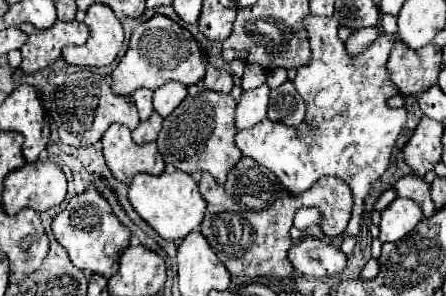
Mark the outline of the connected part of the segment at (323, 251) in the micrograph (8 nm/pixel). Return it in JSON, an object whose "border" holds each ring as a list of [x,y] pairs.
{"border":[[[310,236],[304,238],[300,244],[292,246],[290,260],[296,272],[300,272],[302,276],[318,276],[318,278],[340,274],[346,266],[346,254],[340,248],[332,246],[326,240]]]}

